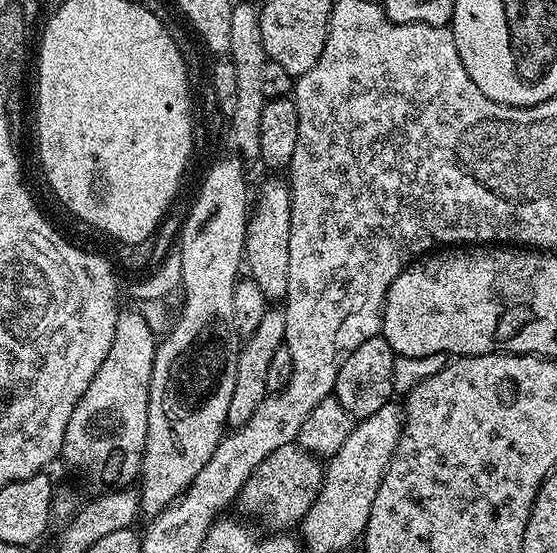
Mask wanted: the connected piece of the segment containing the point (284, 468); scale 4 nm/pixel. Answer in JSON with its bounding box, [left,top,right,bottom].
[238,443,325,533]

